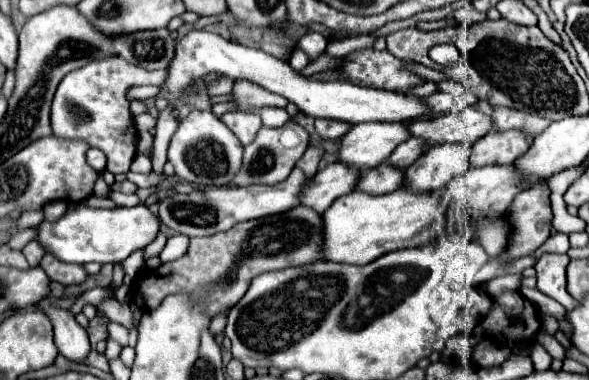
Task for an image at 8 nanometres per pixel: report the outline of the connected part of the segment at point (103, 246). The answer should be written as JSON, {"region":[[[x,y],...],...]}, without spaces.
{"region":[[[80,205],[78,209],[68,209],[64,213],[64,217],[56,223],[48,223],[42,221],[38,225],[38,241],[42,243],[42,247],[52,253],[54,257],[58,257],[60,261],[66,263],[90,263],[90,261],[98,261],[98,263],[122,263],[130,253],[144,249],[146,245],[150,245],[160,229],[160,221],[156,215],[152,215],[152,211],[146,205],[136,205],[136,207],[114,207],[114,209],[92,209],[86,205]]]}

